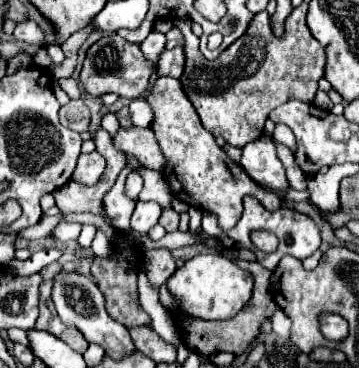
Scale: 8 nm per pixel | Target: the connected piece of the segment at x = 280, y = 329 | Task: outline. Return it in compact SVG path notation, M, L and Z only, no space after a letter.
M280 309L272 315L270 321L272 321L272 331L274 331L276 335L280 335L282 339L288 339L288 337L290 337L290 319L284 317Z

